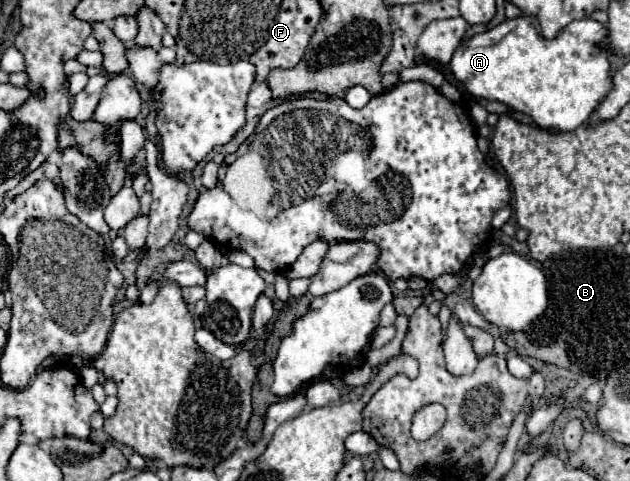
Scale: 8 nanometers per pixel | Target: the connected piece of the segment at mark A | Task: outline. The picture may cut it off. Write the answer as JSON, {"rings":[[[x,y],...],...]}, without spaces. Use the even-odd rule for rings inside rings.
{"rings":[[[517,17],[507,19],[491,31],[479,33],[469,41],[463,41],[463,49],[455,51],[451,59],[451,71],[461,83],[469,83],[469,93],[475,97],[483,97],[487,101],[499,101],[507,107],[527,113],[539,127],[551,127],[559,131],[573,131],[581,127],[589,115],[603,103],[607,93],[613,87],[613,71],[607,47],[603,47],[603,39],[607,39],[609,31],[595,19],[573,21],[565,27],[561,35],[547,41],[541,35],[539,23],[535,17]]]}

